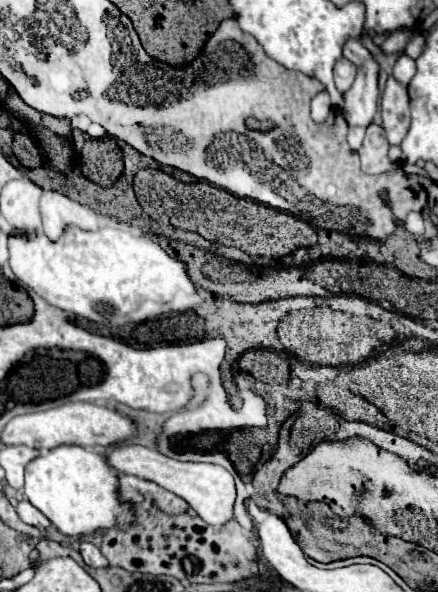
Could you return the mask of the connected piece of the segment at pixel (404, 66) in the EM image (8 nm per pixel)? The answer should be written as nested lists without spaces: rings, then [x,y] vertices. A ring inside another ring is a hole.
[[[402,55],[402,57],[396,61],[394,69],[392,69],[392,77],[394,77],[398,83],[408,85],[410,79],[414,77],[414,71],[416,71],[416,63],[414,63],[414,59],[410,59],[408,55]]]

